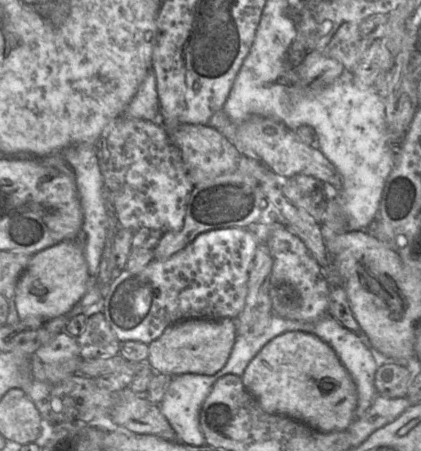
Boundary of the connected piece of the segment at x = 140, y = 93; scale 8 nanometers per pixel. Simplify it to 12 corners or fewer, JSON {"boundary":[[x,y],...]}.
{"boundary":[[152,70],[126,110],[129,117],[162,123]]}

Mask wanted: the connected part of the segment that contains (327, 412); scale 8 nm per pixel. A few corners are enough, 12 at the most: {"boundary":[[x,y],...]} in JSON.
{"boundary":[[287,331],[240,376],[267,413],[354,420],[356,385],[317,336]]}

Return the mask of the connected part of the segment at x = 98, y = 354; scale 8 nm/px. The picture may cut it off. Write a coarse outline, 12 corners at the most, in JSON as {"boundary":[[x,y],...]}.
{"boundary":[[102,311],[88,317],[80,359],[112,358],[120,341]]}

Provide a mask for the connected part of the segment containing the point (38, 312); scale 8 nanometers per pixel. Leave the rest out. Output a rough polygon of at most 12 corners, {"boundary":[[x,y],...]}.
{"boundary":[[77,239],[33,254],[19,319],[69,312],[91,280]]}

